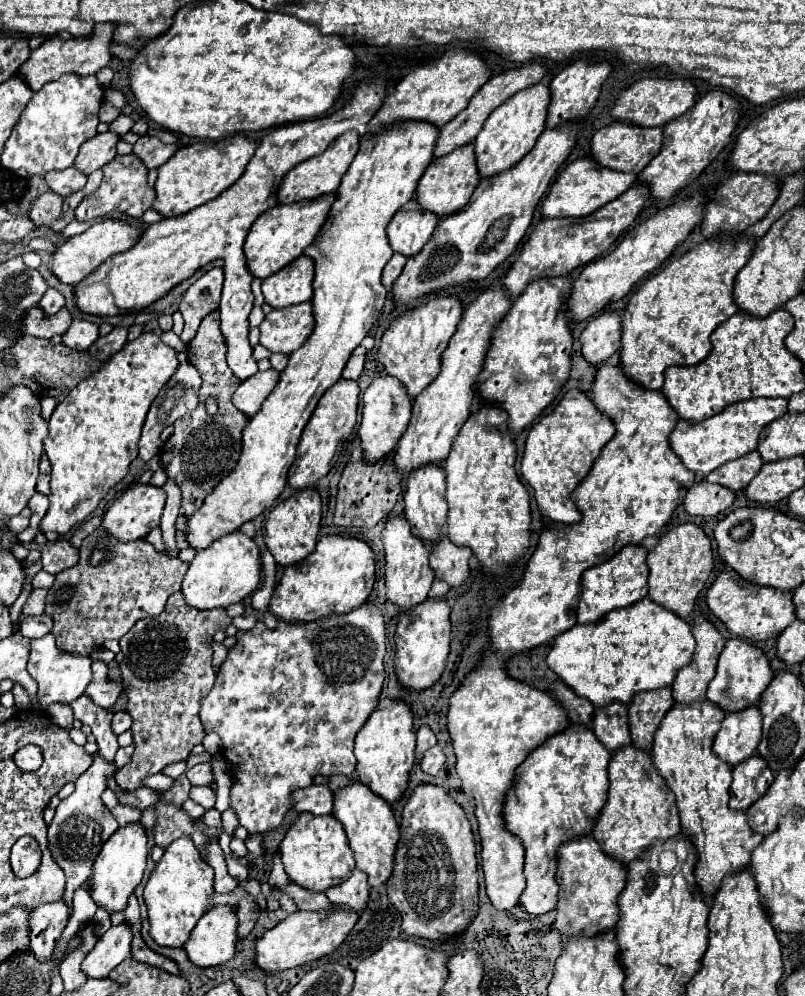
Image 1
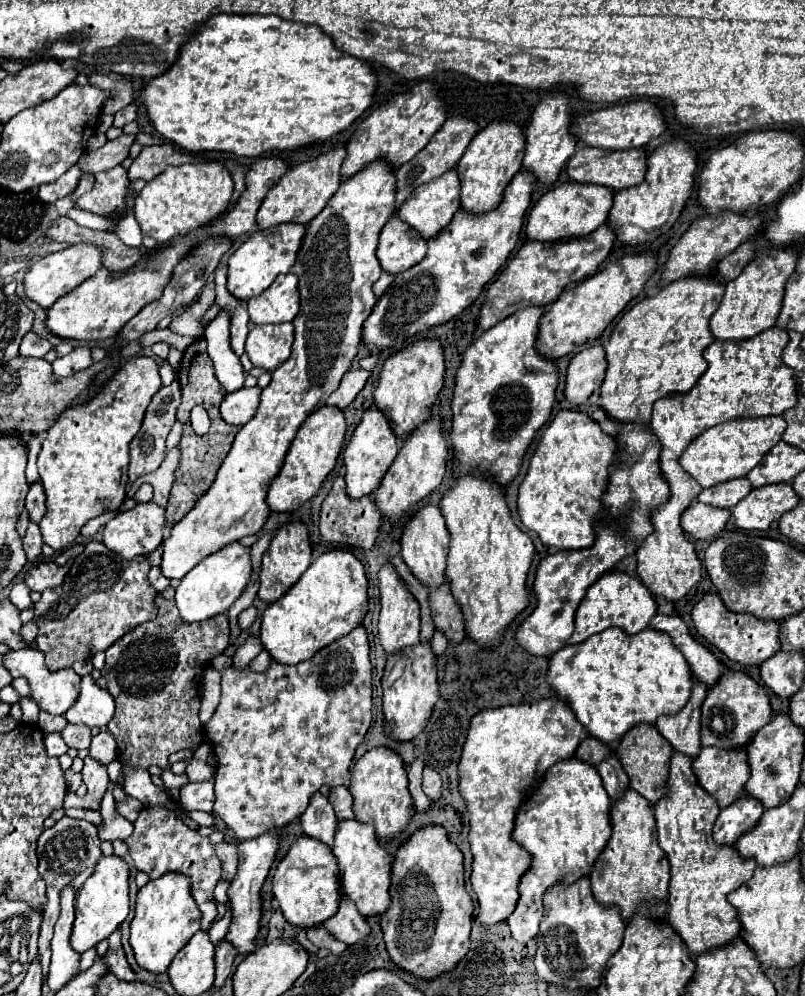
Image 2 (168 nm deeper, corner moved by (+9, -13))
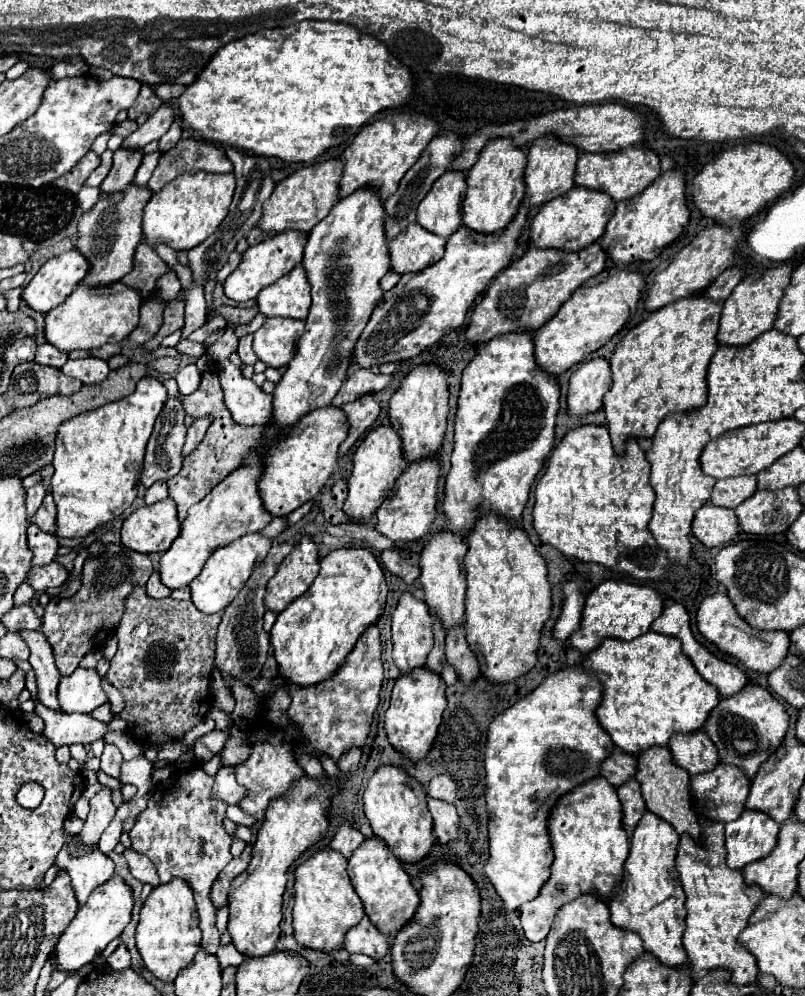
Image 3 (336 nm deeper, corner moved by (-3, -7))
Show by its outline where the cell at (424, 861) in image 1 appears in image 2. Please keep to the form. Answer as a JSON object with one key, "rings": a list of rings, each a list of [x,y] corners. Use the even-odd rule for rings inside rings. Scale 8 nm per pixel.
{"rings":[[[440,826],[418,830],[404,846],[398,850],[394,866],[392,866],[392,886],[390,886],[392,904],[388,912],[380,916],[380,924],[384,930],[384,942],[390,960],[410,972],[416,978],[434,980],[444,972],[450,972],[468,952],[468,936],[472,922],[472,898],[464,888],[464,866],[462,852],[454,842],[448,840],[446,830]]]}

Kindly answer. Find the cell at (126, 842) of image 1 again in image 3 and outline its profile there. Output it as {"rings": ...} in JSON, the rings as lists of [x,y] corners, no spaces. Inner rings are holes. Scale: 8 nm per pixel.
{"rings":[[[114,874],[104,884],[96,886],[94,892],[90,894],[88,902],[76,912],[74,920],[62,932],[62,936],[60,936],[60,940],[58,940],[56,948],[54,948],[56,970],[72,972],[72,970],[76,970],[76,968],[80,968],[84,964],[90,964],[96,956],[100,956],[100,952],[114,938],[118,938],[122,934],[122,930],[130,924],[130,920],[132,920],[132,908],[134,908],[132,888],[118,874]]]}

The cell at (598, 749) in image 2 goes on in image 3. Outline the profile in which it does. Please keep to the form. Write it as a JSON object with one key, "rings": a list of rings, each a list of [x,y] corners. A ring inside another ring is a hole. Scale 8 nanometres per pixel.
{"rings":[[[616,748],[602,762],[602,768],[600,768],[600,776],[610,780],[610,784],[614,784],[614,786],[624,784],[624,780],[628,780],[634,774],[636,774],[636,756],[624,752],[620,748]]]}

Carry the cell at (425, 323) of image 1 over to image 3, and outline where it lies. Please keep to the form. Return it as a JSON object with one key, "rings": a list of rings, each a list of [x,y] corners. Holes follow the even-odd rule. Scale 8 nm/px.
{"rings":[[[420,364],[412,368],[400,382],[400,388],[390,398],[390,424],[398,430],[404,456],[408,462],[432,456],[438,452],[448,418],[448,374],[438,364]]]}

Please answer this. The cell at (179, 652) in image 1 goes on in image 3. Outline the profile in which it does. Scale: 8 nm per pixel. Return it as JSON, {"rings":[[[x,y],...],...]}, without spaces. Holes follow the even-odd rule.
{"rings":[[[134,588],[132,596],[126,602],[126,614],[116,628],[118,652],[110,660],[110,670],[106,678],[122,692],[126,706],[116,718],[126,720],[126,732],[138,740],[152,735],[152,745],[160,746],[173,740],[182,740],[186,732],[198,726],[208,708],[212,708],[210,700],[210,672],[214,668],[216,656],[216,632],[222,614],[200,614],[200,610],[190,600],[174,600],[174,598],[152,598],[146,594],[146,588]]]}

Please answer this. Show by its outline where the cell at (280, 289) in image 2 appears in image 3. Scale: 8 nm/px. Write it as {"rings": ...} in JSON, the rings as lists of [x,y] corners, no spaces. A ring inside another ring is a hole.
{"rings":[[[298,264],[292,272],[276,280],[272,286],[264,288],[258,298],[258,310],[264,316],[284,316],[284,318],[306,318],[310,308],[310,284],[306,270]]]}

